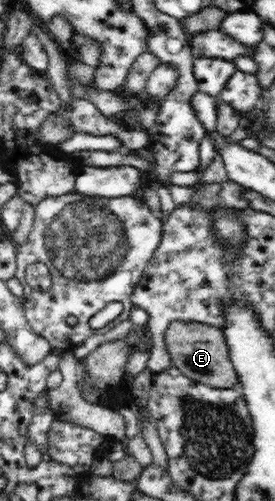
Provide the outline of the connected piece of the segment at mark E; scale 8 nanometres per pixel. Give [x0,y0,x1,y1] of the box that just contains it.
[164,321,237,388]

